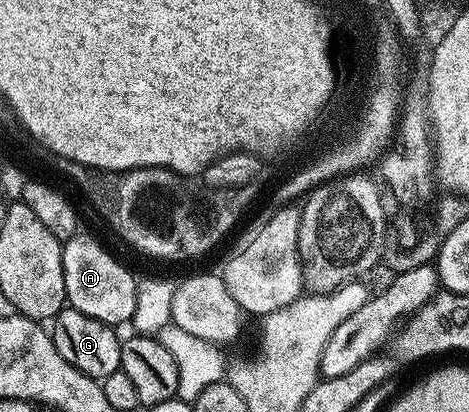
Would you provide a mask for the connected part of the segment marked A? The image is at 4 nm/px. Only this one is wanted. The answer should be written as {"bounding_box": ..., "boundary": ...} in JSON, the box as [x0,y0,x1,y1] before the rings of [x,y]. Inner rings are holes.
{"bounding_box":[62,232,138,326],"boundary":[[[80,232],[63,243],[62,267],[65,269],[67,303],[87,316],[110,326],[132,321],[136,308],[138,279],[91,236]]]}

